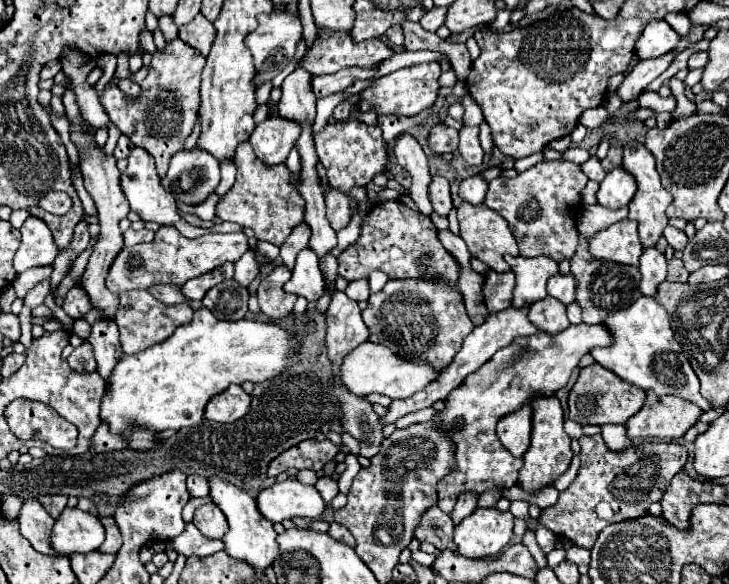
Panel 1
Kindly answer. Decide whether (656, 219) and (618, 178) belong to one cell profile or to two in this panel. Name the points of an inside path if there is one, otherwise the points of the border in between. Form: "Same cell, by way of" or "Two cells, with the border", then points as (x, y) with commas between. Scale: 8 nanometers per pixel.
Two cells, with the border (621, 166), (630, 175), (634, 176), (637, 183), (636, 194), (627, 207)

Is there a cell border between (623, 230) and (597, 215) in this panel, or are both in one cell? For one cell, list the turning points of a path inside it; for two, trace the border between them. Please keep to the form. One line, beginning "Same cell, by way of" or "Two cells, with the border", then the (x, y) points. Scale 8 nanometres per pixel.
Two cells, with the border (589, 240), (593, 239), (594, 235), (597, 235), (599, 232), (608, 229), (610, 225), (617, 223), (619, 220), (628, 218)

